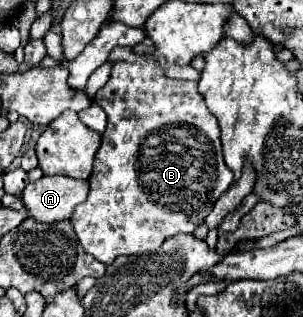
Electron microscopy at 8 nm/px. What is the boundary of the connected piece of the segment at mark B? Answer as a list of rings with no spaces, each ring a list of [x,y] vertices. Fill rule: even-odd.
[[[128,47],[114,49],[108,61],[112,61],[112,75],[96,93],[96,103],[106,111],[108,123],[92,177],[88,179],[88,199],[70,217],[82,247],[106,265],[120,255],[158,251],[164,239],[176,233],[192,233],[206,219],[208,207],[214,207],[216,199],[234,181],[222,157],[218,121],[206,107],[194,81],[168,79],[152,55],[136,55]],[[172,207],[190,207],[192,213],[182,213],[182,209],[174,213]]]

